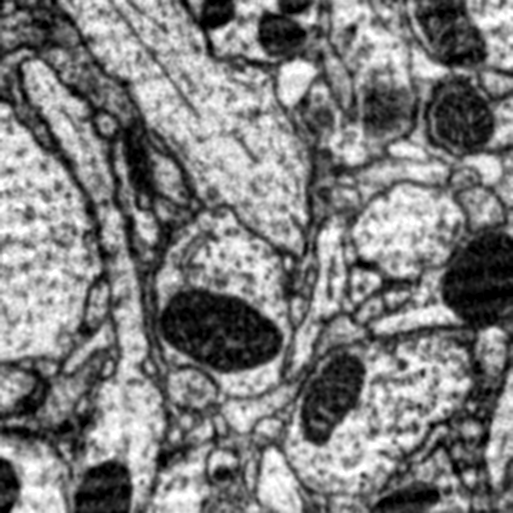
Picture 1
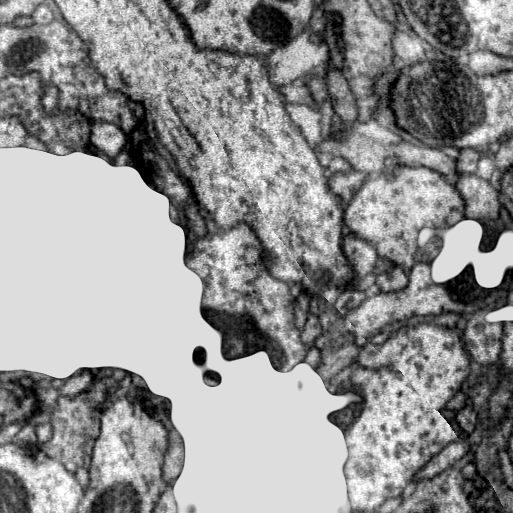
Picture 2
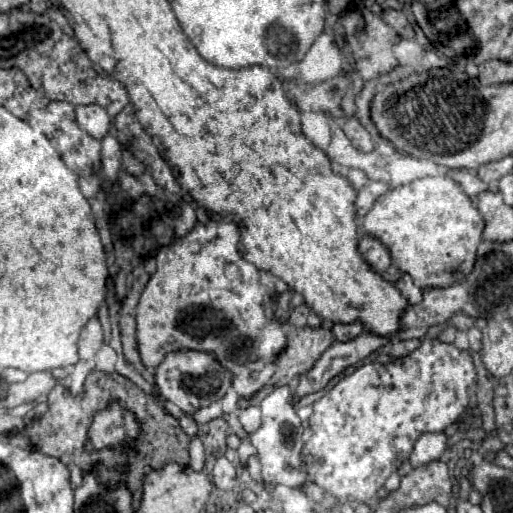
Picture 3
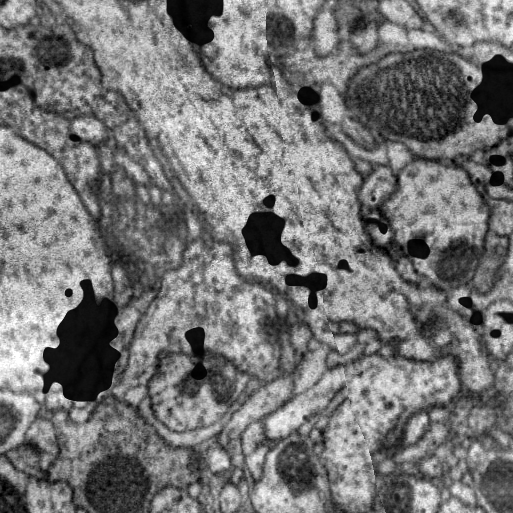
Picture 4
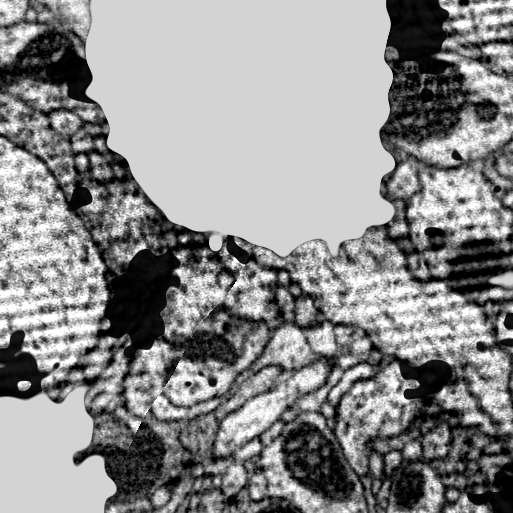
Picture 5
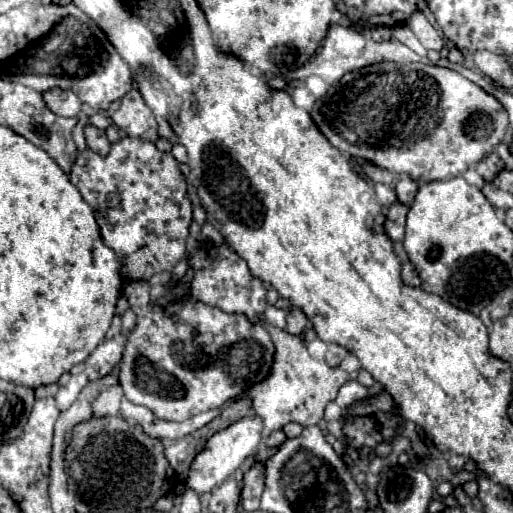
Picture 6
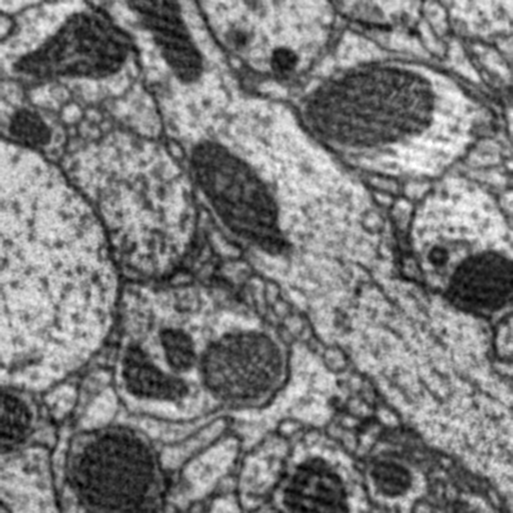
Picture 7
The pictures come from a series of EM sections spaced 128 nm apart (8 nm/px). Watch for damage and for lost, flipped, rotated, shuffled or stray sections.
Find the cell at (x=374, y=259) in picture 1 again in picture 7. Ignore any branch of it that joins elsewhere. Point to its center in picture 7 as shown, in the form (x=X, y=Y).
(x=468, y=252)

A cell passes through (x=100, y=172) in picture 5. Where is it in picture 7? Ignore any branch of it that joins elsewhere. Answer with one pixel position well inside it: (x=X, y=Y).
(x=88, y=131)

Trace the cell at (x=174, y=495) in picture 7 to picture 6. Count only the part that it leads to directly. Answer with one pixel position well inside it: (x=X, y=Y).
(x=226, y=449)

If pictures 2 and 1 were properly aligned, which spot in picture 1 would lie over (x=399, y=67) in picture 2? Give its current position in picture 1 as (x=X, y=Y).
(x=410, y=81)

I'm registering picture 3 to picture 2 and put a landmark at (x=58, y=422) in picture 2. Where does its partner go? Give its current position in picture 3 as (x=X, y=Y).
(x=47, y=408)

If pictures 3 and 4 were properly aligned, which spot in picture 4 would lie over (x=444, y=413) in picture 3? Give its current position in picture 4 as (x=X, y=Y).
(x=441, y=398)

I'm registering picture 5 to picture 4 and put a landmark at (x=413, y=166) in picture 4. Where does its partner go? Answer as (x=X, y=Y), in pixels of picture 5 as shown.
(x=424, y=167)

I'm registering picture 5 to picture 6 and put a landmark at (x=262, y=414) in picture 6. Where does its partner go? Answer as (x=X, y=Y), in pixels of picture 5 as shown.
(x=270, y=400)

